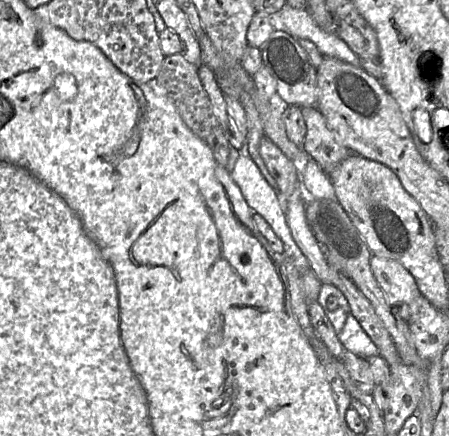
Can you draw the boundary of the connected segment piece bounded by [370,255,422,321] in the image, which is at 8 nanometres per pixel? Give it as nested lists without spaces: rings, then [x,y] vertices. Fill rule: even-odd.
[[[373,255],[370,268],[374,278],[384,292],[392,311],[404,321],[409,317],[408,304],[418,295],[422,295],[413,276],[397,261]]]

